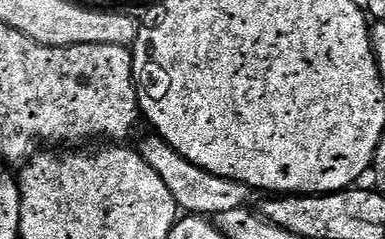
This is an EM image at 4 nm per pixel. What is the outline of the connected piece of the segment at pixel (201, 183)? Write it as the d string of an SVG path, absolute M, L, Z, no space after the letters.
M156 134L150 136L149 148L140 149L141 157L149 163L151 170L155 170L155 174L159 174L159 178L163 178L167 190L171 190L171 198L177 203L178 209L182 213L213 218L218 212L235 210L246 203L244 200L251 195L250 189L246 185L235 180L227 180L223 176L216 176L214 172L189 163L160 136Z

